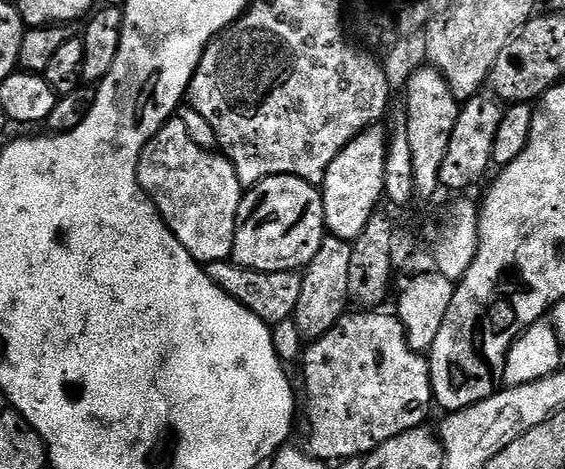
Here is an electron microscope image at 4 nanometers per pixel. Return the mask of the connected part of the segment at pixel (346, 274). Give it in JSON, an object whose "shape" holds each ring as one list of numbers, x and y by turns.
{"shape":[[328,235,323,238,321,251,313,255,303,273,301,299,297,299,294,323,307,339,324,337,348,312,347,301,351,296,351,264,353,263,352,242]]}

